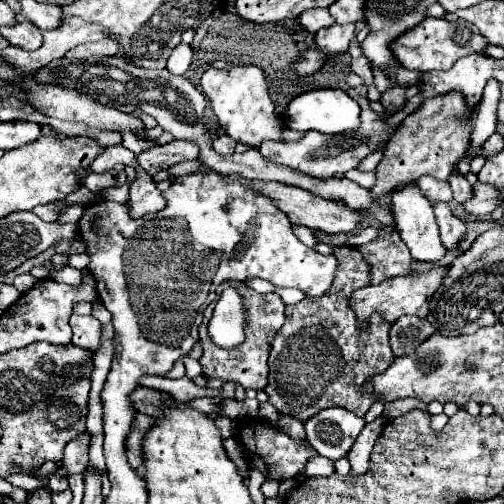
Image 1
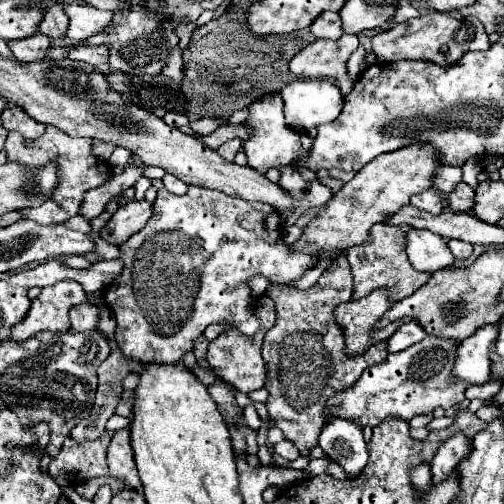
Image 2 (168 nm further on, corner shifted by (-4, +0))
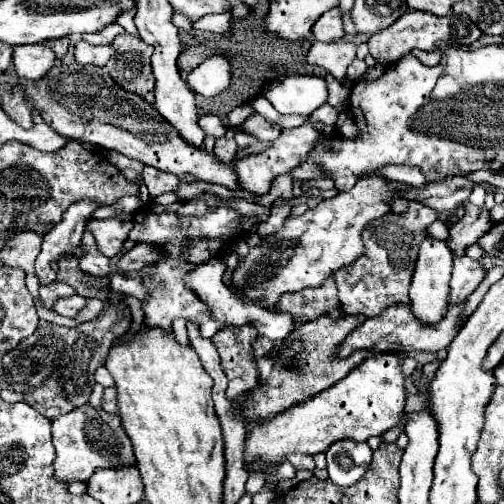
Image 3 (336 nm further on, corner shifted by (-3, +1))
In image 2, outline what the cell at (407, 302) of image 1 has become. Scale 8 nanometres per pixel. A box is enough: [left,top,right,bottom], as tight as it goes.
[334,288,412,354]

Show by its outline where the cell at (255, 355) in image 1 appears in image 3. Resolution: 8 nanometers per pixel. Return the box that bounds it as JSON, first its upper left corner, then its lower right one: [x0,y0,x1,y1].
[213,325,259,399]

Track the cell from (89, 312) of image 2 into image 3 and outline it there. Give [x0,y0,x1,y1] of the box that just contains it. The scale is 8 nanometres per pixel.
[53,295,85,317]

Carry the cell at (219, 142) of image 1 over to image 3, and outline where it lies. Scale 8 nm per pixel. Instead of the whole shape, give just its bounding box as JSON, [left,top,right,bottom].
[213,137,239,163]

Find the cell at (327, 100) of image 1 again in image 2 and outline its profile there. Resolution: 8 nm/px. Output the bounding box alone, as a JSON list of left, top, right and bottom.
[282,80,344,130]

